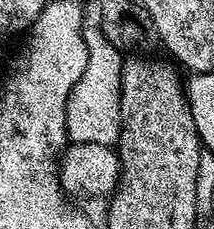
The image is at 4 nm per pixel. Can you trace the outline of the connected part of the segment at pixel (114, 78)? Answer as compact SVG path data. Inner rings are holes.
M83 28L88 47L88 63L84 75L72 87L66 100L66 136L73 143L100 143L117 146L120 135L120 79L123 54L102 34L101 28Z

